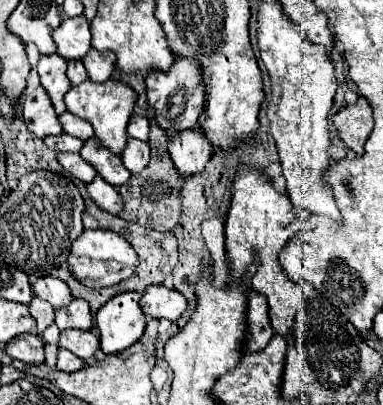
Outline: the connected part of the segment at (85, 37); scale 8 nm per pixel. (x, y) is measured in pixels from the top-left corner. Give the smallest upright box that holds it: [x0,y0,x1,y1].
[54,16,92,60]

